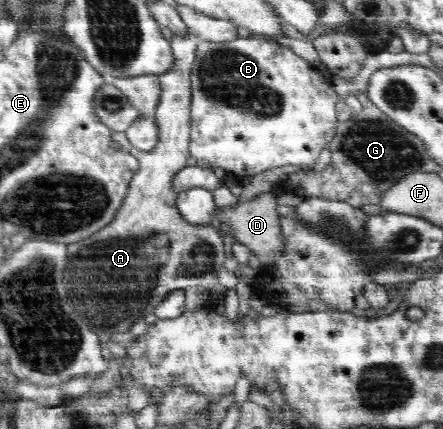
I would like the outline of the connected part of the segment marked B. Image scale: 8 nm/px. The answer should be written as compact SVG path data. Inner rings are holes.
M253 34L249 38L236 38L228 42L207 42L202 41L198 44L197 54L194 64L191 68L191 111L190 111L190 158L193 163L202 163L205 166L224 168L228 176L236 179L239 176L254 176L264 172L269 168L292 165L295 170L306 171L314 166L320 153L324 150L327 142L324 138L326 130L336 128L338 119L336 117L336 104L338 104L338 95L329 77L321 76L317 68L310 62L294 54L286 46L282 46L277 40L270 37L265 40L258 38Z

